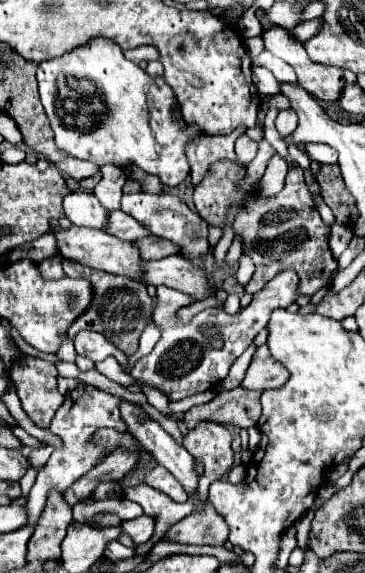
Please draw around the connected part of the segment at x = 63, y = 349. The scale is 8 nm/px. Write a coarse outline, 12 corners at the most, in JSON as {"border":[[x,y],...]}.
{"border":[[61,333],[57,357],[61,361],[75,361],[77,353],[67,333]]}

